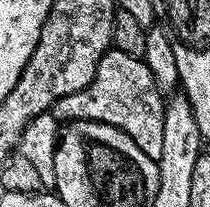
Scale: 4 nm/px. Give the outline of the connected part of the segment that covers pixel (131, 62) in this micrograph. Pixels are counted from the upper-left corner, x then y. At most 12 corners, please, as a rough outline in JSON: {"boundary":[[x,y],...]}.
{"boundary":[[108,49],[83,91],[52,107],[58,123],[123,131],[163,155],[167,108],[140,57]]}

